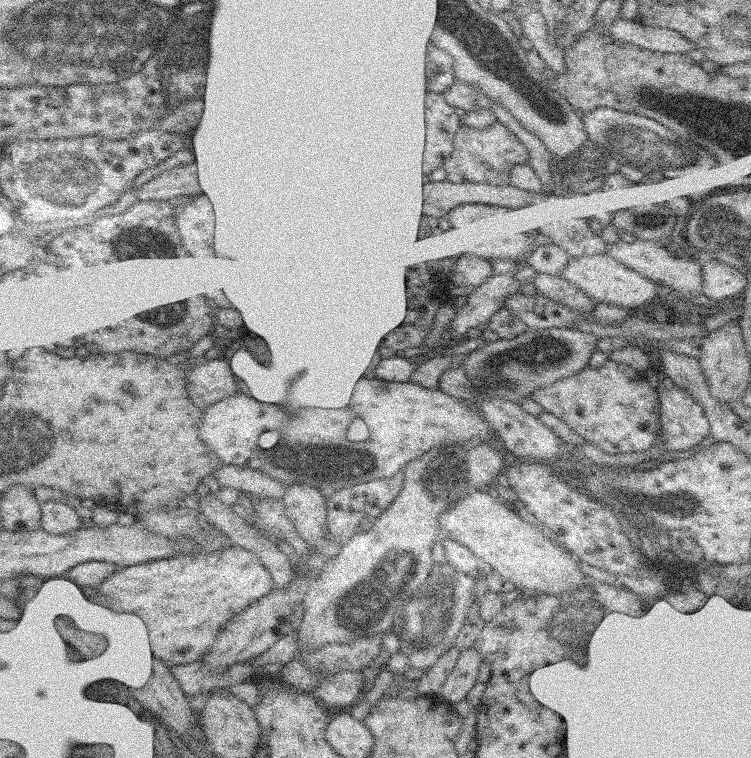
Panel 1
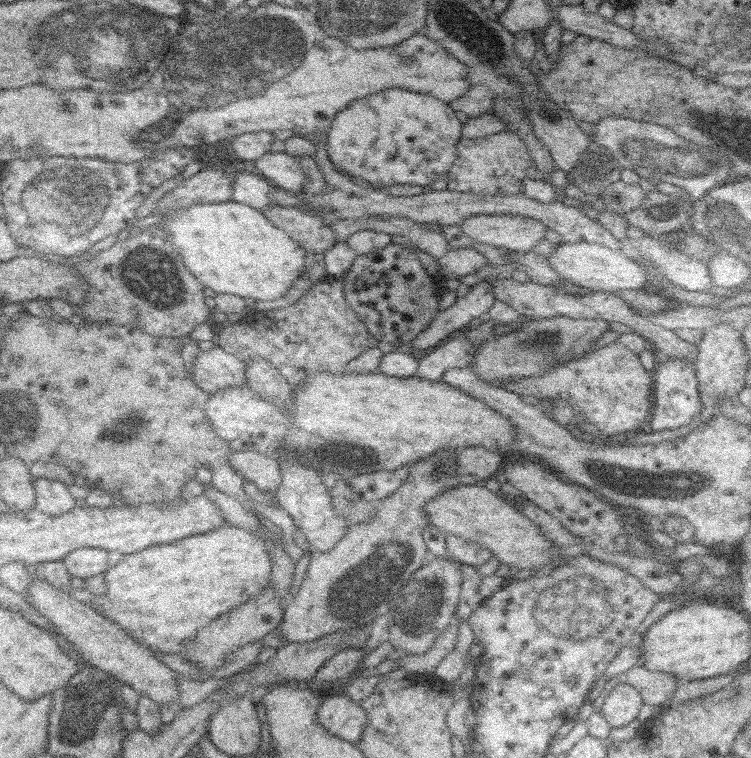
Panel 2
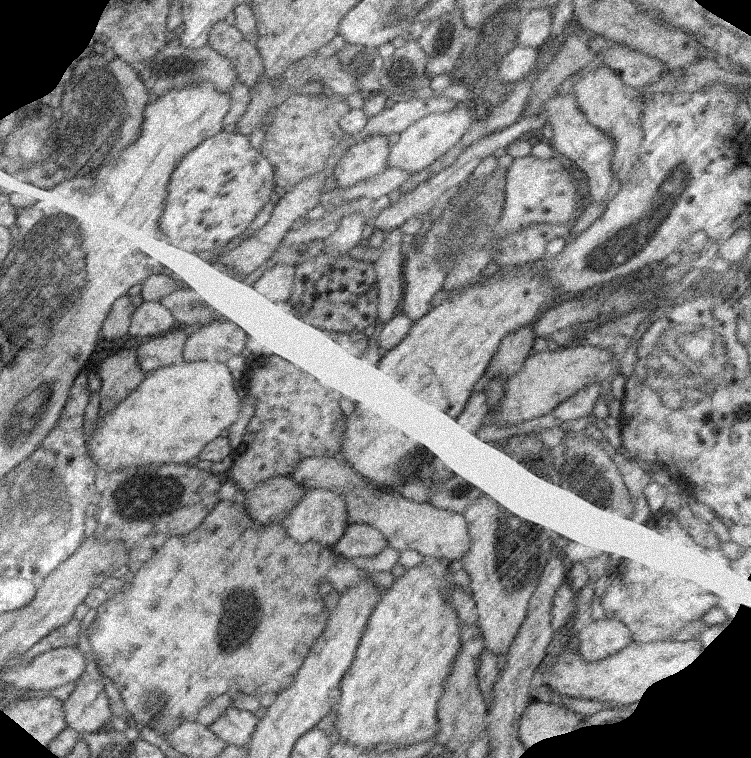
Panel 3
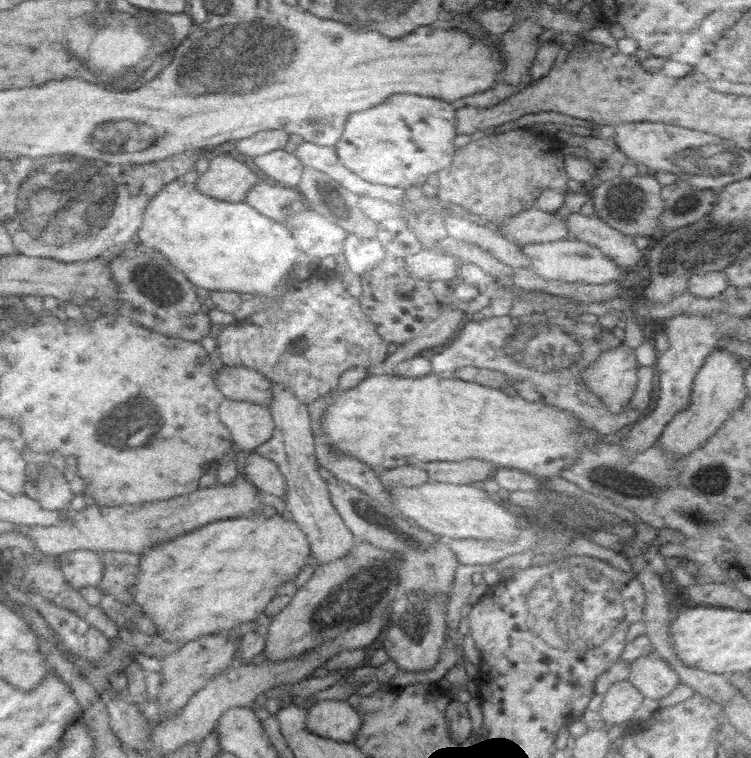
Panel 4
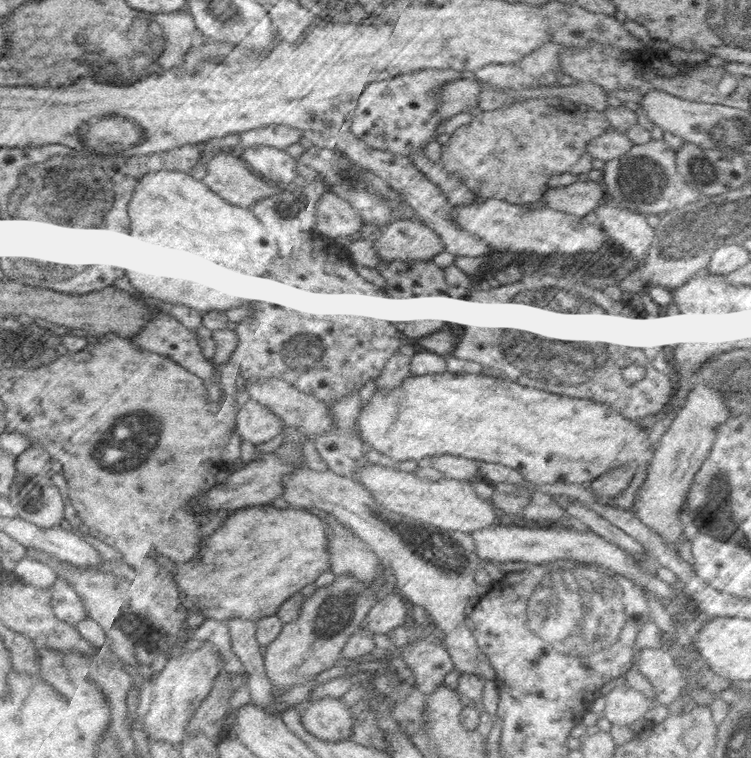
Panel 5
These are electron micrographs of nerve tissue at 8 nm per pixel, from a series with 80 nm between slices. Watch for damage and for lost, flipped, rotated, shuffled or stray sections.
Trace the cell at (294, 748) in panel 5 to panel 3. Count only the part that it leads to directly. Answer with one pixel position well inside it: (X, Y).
(545, 728)

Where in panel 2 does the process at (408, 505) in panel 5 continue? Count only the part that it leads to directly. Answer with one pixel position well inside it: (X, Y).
(472, 513)

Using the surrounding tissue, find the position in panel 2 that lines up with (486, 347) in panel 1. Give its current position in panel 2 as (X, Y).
(484, 339)

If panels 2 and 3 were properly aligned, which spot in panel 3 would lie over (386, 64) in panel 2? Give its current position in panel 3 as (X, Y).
(149, 156)

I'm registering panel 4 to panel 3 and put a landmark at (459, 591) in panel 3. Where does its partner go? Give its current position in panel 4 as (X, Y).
(291, 576)

